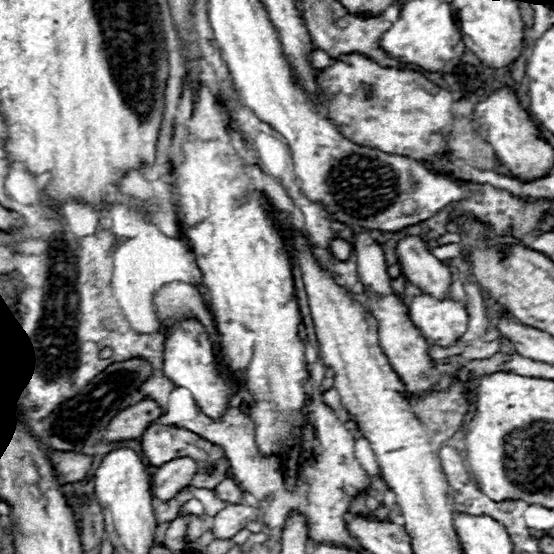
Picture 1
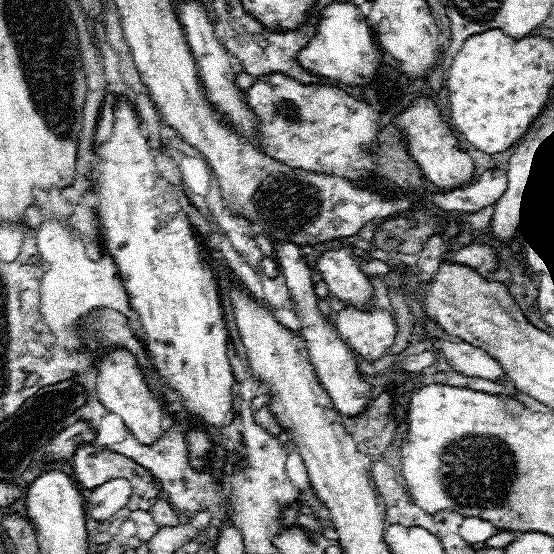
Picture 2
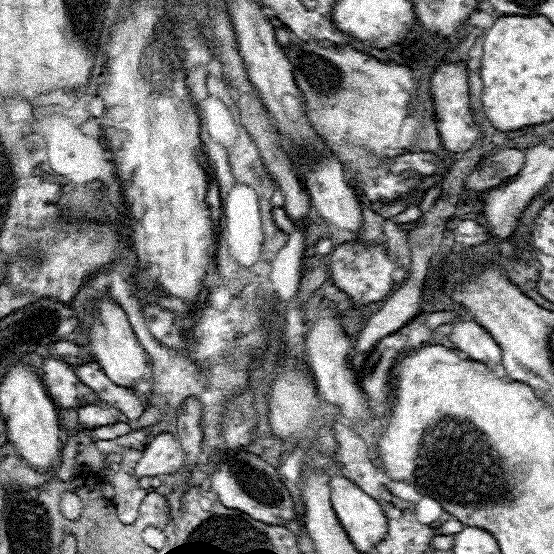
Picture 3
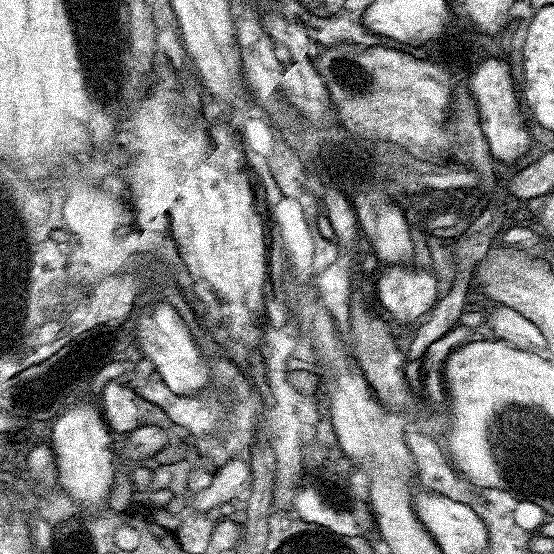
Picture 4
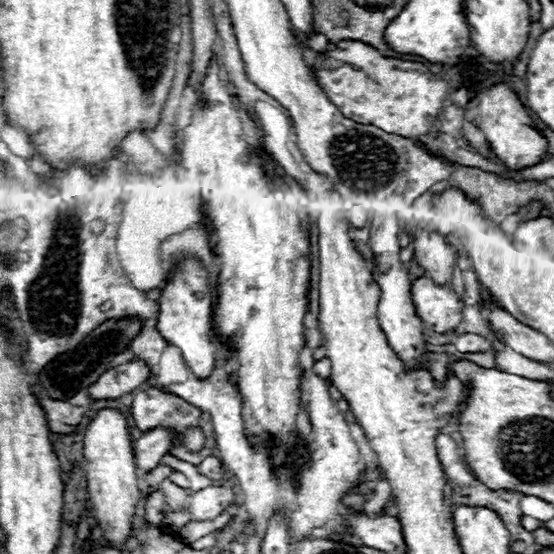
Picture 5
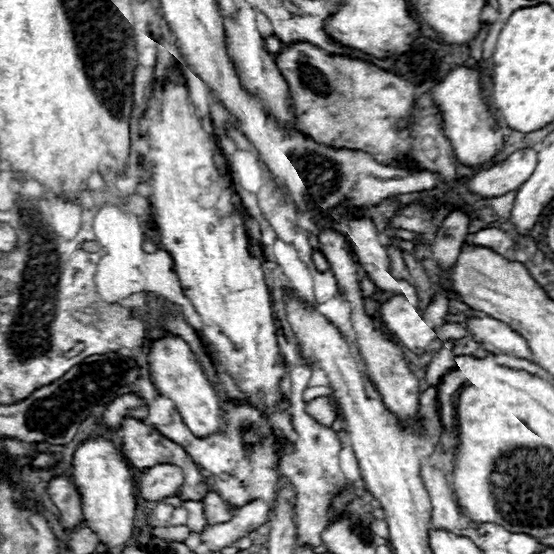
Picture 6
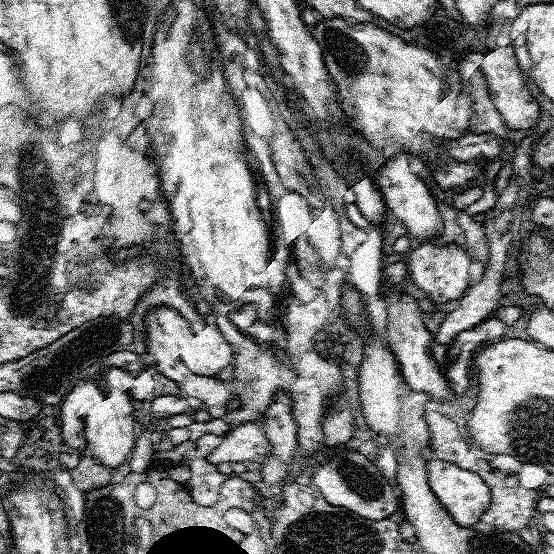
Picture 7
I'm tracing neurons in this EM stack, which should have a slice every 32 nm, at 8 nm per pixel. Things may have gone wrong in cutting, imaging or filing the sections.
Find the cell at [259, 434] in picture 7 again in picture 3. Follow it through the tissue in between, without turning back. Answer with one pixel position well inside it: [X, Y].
[166, 456]

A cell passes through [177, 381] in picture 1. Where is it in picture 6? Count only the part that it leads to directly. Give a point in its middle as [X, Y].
[176, 372]

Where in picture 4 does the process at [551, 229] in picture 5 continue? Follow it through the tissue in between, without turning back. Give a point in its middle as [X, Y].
[522, 238]

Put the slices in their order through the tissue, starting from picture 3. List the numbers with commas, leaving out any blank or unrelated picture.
3, 7, 4, 6, 2, 1, 5

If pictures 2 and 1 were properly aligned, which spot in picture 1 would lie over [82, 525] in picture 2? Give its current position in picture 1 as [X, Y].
[148, 500]

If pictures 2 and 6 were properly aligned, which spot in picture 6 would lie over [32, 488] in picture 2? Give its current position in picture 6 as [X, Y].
[78, 458]

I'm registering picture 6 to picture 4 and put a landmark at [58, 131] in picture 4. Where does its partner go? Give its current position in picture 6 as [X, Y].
[74, 139]

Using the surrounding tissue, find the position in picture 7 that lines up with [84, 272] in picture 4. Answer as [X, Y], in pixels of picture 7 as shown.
[111, 244]

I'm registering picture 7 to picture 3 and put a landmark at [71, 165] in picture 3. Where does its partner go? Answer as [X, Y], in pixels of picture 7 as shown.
[118, 190]

